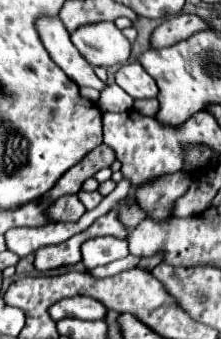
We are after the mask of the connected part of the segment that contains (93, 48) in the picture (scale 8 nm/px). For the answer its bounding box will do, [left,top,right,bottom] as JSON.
[71,21,131,67]

